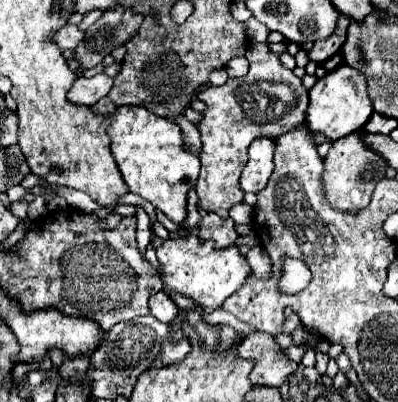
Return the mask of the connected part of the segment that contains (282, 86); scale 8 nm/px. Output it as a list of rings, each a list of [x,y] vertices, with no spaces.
[[[249,44],[247,48],[247,60],[249,60],[249,72],[243,78],[227,80],[223,86],[209,86],[205,92],[201,92],[199,100],[207,104],[207,110],[203,112],[203,120],[197,124],[203,138],[203,152],[201,152],[201,174],[197,180],[197,196],[199,206],[207,212],[215,212],[221,218],[229,218],[229,208],[243,202],[243,192],[239,188],[239,176],[243,166],[247,164],[247,148],[255,138],[269,138],[277,140],[279,136],[299,128],[305,124],[305,112],[309,104],[309,90],[303,86],[301,78],[293,74],[293,70],[285,68],[277,54],[269,50],[267,44]]]

